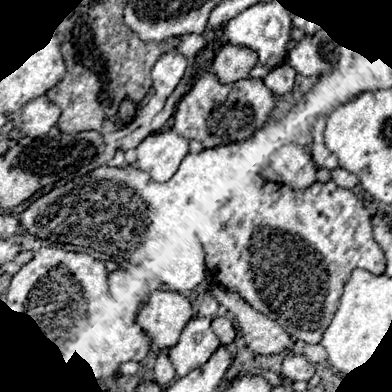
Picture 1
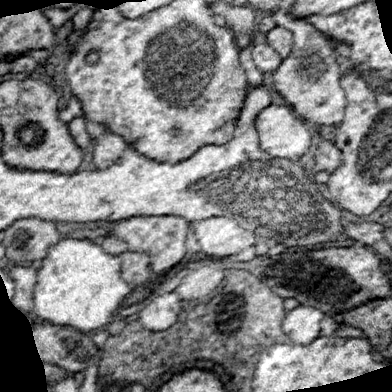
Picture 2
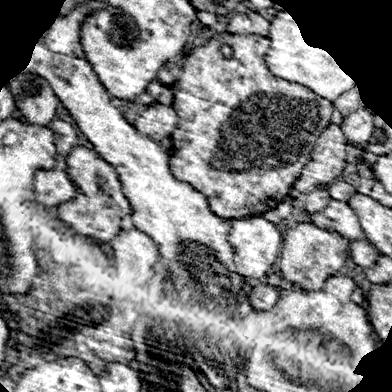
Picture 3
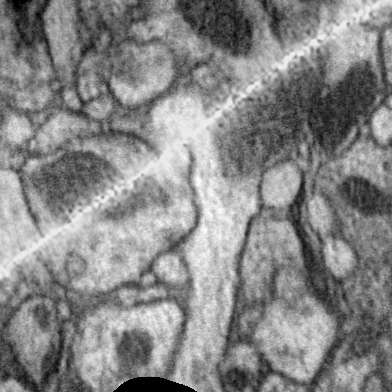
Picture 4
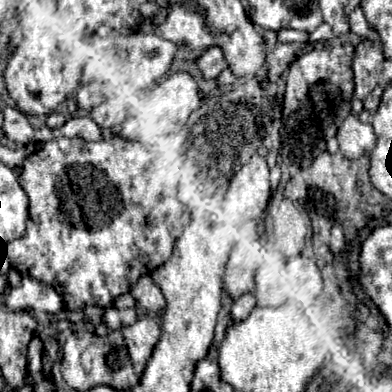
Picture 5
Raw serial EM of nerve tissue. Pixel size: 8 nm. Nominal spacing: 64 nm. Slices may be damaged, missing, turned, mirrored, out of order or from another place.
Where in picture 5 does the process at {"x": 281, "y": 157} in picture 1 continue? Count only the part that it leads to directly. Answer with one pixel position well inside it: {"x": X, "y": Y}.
{"x": 147, "y": 293}

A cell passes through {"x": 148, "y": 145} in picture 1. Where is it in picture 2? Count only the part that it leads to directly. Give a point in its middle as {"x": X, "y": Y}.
{"x": 218, "y": 237}

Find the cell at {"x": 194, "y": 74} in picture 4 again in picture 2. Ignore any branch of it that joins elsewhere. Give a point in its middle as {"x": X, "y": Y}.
{"x": 326, "y": 157}

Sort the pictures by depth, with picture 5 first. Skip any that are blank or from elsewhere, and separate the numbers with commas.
5, 2, 4, 3, 1

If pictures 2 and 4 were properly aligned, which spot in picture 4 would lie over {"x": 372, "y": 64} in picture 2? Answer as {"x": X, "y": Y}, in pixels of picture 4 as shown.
{"x": 135, "y": 4}

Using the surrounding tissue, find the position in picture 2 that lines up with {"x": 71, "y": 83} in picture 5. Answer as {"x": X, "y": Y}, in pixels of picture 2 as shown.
{"x": 287, "y": 17}

